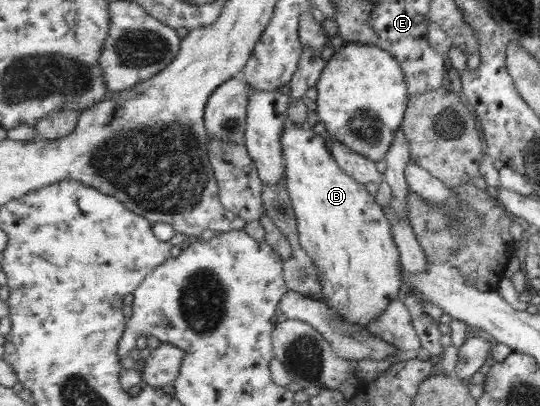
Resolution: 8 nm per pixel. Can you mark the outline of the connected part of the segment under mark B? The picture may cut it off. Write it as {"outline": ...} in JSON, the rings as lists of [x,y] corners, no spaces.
{"outline":[[[293,123],[291,127],[288,127],[286,131],[283,132],[283,155],[285,158],[285,182],[287,182],[287,187],[290,193],[290,198],[292,199],[292,204],[297,216],[297,223],[299,226],[299,241],[304,247],[304,250],[312,257],[312,260],[319,266],[322,282],[323,282],[323,293],[324,293],[324,304],[328,304],[332,308],[332,312],[336,312],[338,316],[342,316],[346,322],[366,330],[367,324],[374,322],[384,310],[389,311],[393,303],[401,301],[400,294],[403,284],[403,261],[401,260],[401,254],[399,251],[398,244],[395,243],[394,232],[392,232],[392,227],[390,220],[384,212],[383,206],[376,203],[374,200],[374,195],[369,194],[366,190],[366,186],[360,181],[354,180],[347,172],[344,172],[343,168],[340,168],[338,162],[336,162],[335,156],[332,154],[331,150],[328,150],[324,138],[318,135],[317,128],[308,128],[306,124],[301,125],[298,123]]]}

